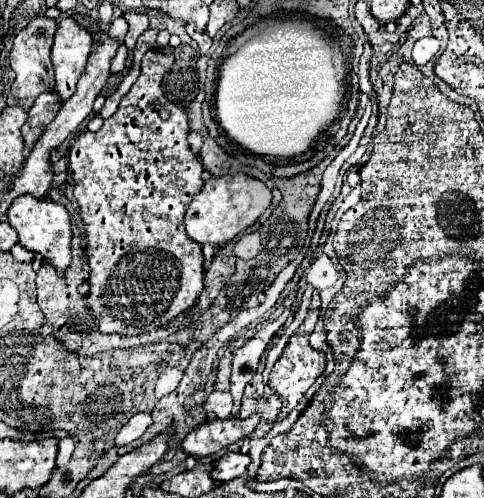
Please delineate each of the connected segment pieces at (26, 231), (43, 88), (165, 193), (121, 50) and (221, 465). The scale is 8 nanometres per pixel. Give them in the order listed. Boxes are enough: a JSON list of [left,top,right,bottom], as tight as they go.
[[8,194,72,274],[6,16,58,110],[68,50,204,336],[110,44,128,72],[212,452,250,482]]

